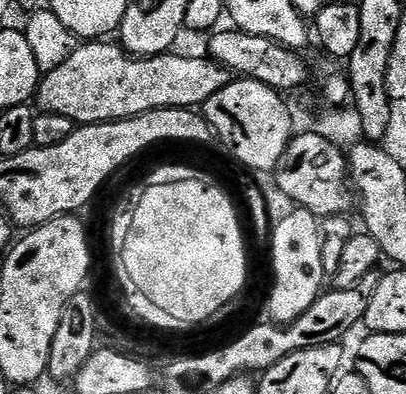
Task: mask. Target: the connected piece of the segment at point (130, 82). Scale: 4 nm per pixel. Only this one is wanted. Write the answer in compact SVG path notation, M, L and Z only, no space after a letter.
M91 39L86 43L80 44L77 51L73 51L73 55L69 55L69 59L65 59L65 63L61 63L61 67L57 67L54 71L42 74L39 88L37 90L38 108L45 113L52 113L53 115L65 115L65 119L75 122L76 126L80 125L100 125L102 121L124 121L127 117L136 117L142 113L148 113L154 109L195 109L202 107L209 98L217 95L217 91L221 91L225 86L230 85L233 77L228 73L222 65L218 65L216 61L203 57L174 57L174 52L168 51L160 53L158 57L133 57L122 44L114 43L110 45L110 40L107 39Z

